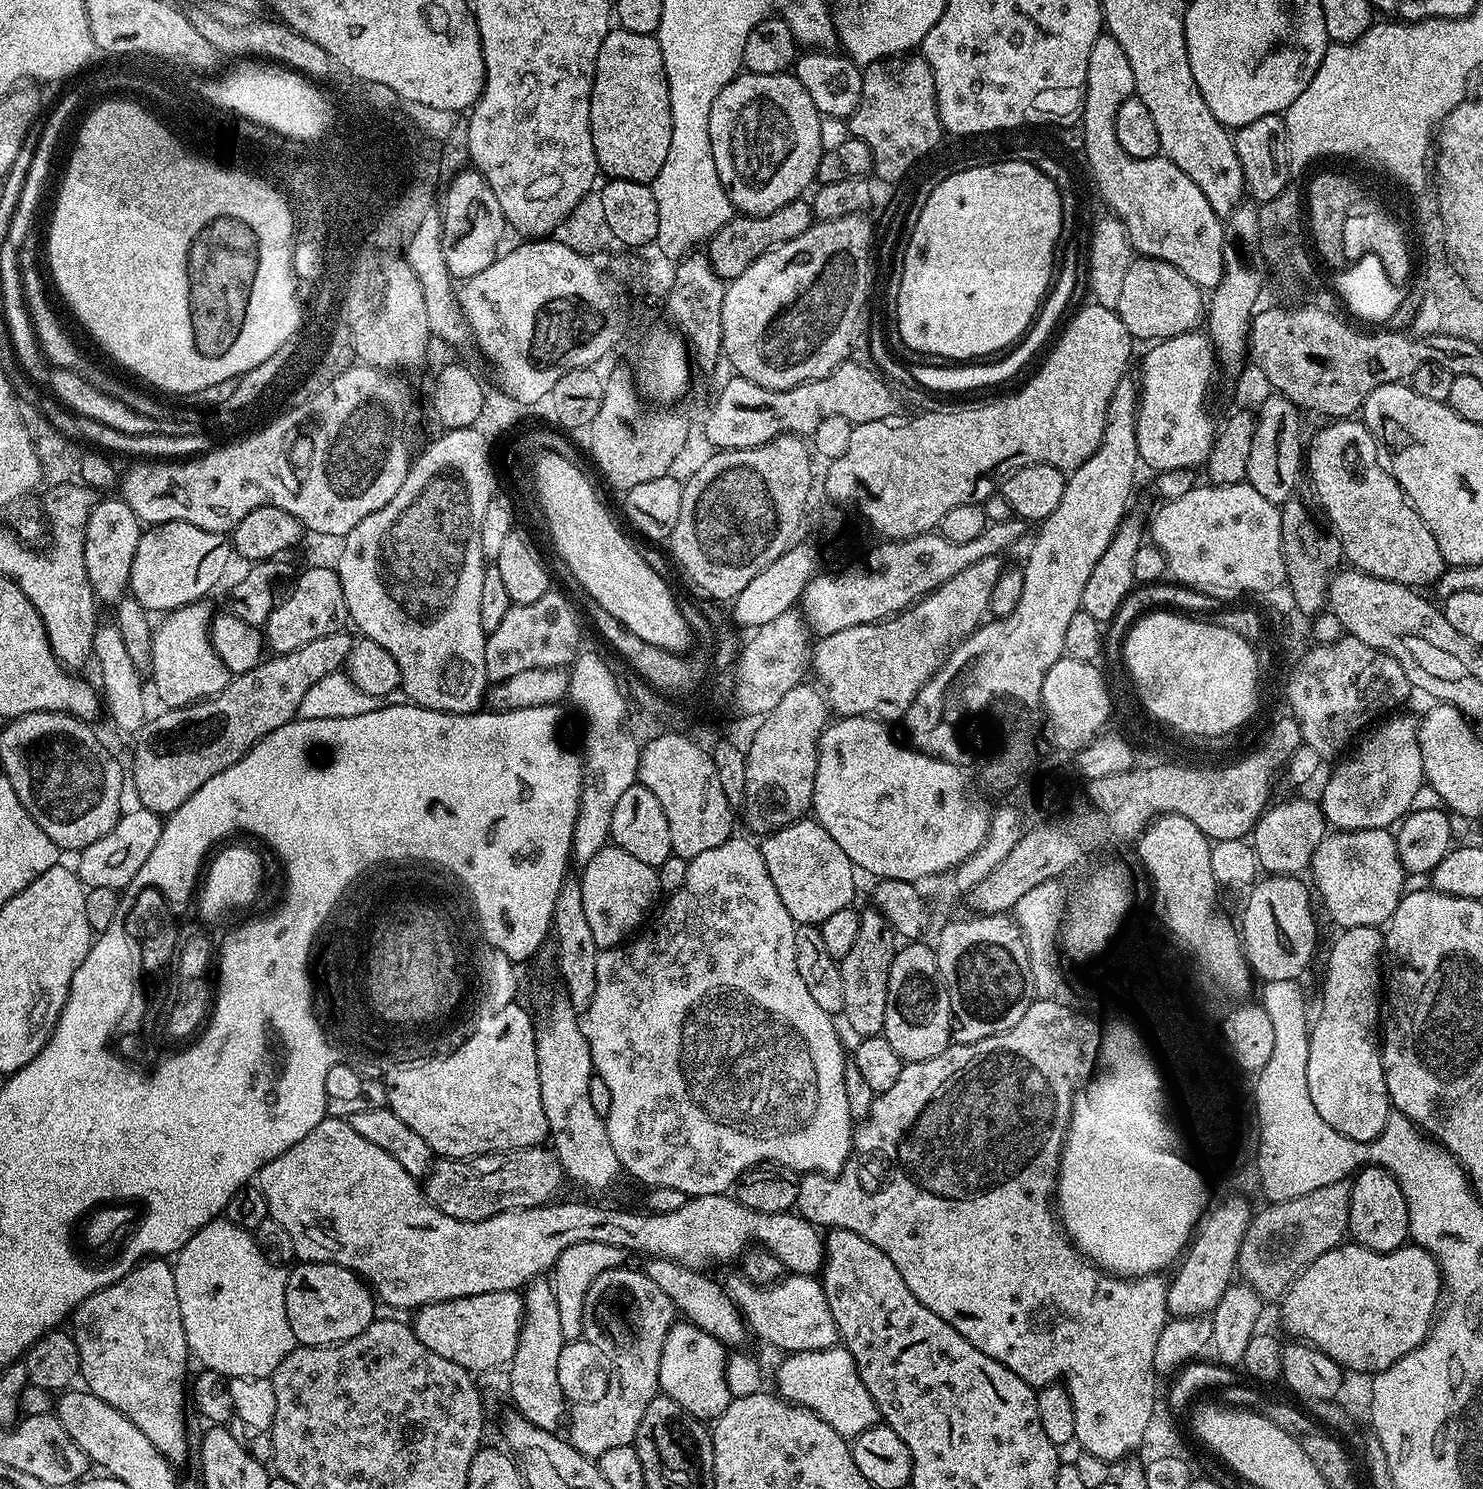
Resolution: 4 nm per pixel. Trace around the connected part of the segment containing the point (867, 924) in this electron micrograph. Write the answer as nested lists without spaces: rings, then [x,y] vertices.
[[[875,908],[861,911],[854,947],[844,960],[839,961],[844,999],[842,1016],[843,1019],[848,1019],[848,1024],[857,1032],[857,1037],[879,1036],[884,1031],[890,966],[898,951],[898,944],[894,940],[896,941],[896,934],[879,911]]]

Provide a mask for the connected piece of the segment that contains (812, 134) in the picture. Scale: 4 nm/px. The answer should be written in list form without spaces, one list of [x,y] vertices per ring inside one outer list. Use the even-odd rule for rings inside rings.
[[[741,74],[735,81],[725,86],[720,91],[718,98],[714,98],[714,106],[710,110],[710,146],[714,150],[714,166],[718,166],[720,171],[720,181],[726,189],[730,202],[734,205],[735,211],[740,214],[763,214],[773,212],[790,203],[793,198],[801,195],[800,188],[804,188],[810,182],[816,180],[816,162],[818,159],[817,141],[818,113],[814,102],[808,100],[806,90],[796,81],[795,75],[781,74],[779,76],[754,76],[751,74]]]

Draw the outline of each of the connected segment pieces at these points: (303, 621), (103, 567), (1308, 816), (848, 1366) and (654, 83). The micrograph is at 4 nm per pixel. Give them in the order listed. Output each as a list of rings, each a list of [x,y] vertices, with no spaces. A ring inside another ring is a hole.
[[[305,567],[303,571],[300,577],[295,577],[297,580],[292,593],[275,605],[262,627],[267,647],[273,653],[298,650],[306,646],[306,642],[322,638],[322,634],[345,631],[349,623],[346,598],[342,598],[342,586],[336,569]]]
[[[112,498],[101,499],[92,507],[92,513],[86,522],[84,557],[86,574],[90,578],[97,601],[101,605],[115,606],[129,591],[130,566],[134,562],[134,550],[138,550],[142,525],[124,499],[108,499]]]
[[[1288,800],[1285,804],[1273,803],[1256,821],[1250,833],[1250,843],[1256,852],[1256,862],[1265,873],[1273,876],[1296,876],[1307,869],[1312,862],[1312,855],[1326,835],[1324,810],[1312,800]]]
[[[843,1346],[794,1352],[783,1359],[776,1368],[775,1391],[791,1404],[818,1414],[826,1426],[838,1430],[838,1434],[845,1438],[854,1438],[881,1423],[878,1406],[862,1383],[854,1358]]]
[[[619,26],[613,27],[598,50],[596,77],[590,94],[590,130],[601,173],[613,180],[651,185],[658,170],[662,170],[662,162],[666,162],[671,129],[670,90],[659,39],[655,35],[634,34]]]

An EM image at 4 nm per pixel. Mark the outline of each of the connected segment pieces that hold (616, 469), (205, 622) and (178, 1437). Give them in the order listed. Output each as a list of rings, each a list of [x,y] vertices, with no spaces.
[[[624,368],[614,369],[603,383],[601,406],[586,429],[590,456],[596,459],[601,474],[619,490],[669,475],[676,455],[688,444],[687,418],[679,412],[679,407],[645,403],[629,369],[628,372]]]
[[[208,602],[187,604],[163,617],[152,634],[150,677],[165,709],[183,708],[201,698],[218,694],[228,685],[230,673],[212,645],[210,625],[214,609]]]
[[[145,1258],[141,1260],[136,1267],[131,1268],[118,1282],[114,1282],[110,1286],[106,1286],[94,1294],[90,1294],[90,1298],[83,1300],[71,1315],[70,1325],[71,1324],[70,1335],[78,1346],[80,1376],[82,1377],[82,1381],[84,1380],[83,1387],[87,1389],[87,1391],[94,1393],[98,1398],[102,1398],[102,1402],[114,1406],[114,1410],[126,1414],[126,1418],[130,1418],[130,1422],[134,1422],[134,1426],[138,1426],[138,1430],[142,1430],[142,1434],[146,1434],[146,1438],[150,1438],[150,1442],[154,1442],[156,1449],[160,1451],[172,1465],[180,1466],[180,1463],[188,1456],[188,1424],[184,1421],[184,1400],[186,1404],[186,1385],[190,1380],[190,1372],[188,1376],[188,1360],[190,1361],[190,1353],[188,1351],[188,1343],[186,1342],[186,1330],[182,1326],[182,1310],[178,1310],[178,1290],[174,1290],[172,1264],[164,1258]]]

